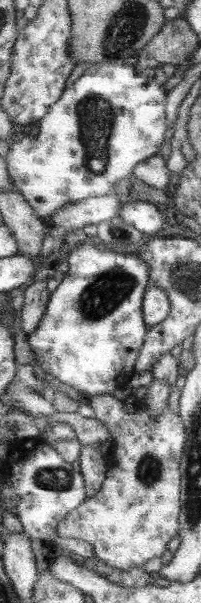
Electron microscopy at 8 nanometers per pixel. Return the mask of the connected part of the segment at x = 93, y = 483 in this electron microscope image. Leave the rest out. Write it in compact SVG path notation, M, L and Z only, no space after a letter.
M88 445L82 447L80 455L80 469L86 477L86 488L89 498L101 491L105 478L108 477L107 461L99 450L99 446Z

